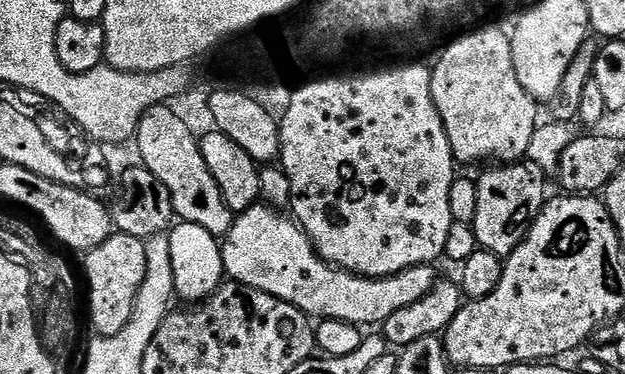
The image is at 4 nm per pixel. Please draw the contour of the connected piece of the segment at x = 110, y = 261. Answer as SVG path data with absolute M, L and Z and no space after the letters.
M113 231L97 248L87 249L84 276L88 279L88 312L101 336L113 336L130 322L142 278L146 278L146 246L130 234Z

